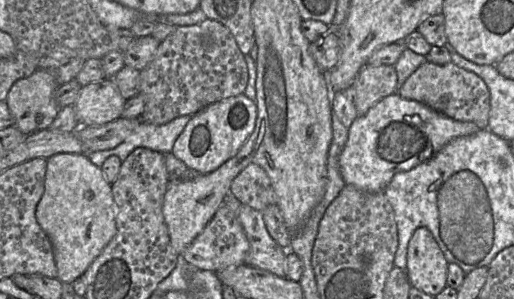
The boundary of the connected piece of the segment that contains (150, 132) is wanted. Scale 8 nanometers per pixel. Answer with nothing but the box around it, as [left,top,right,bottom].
[87,116,192,168]

